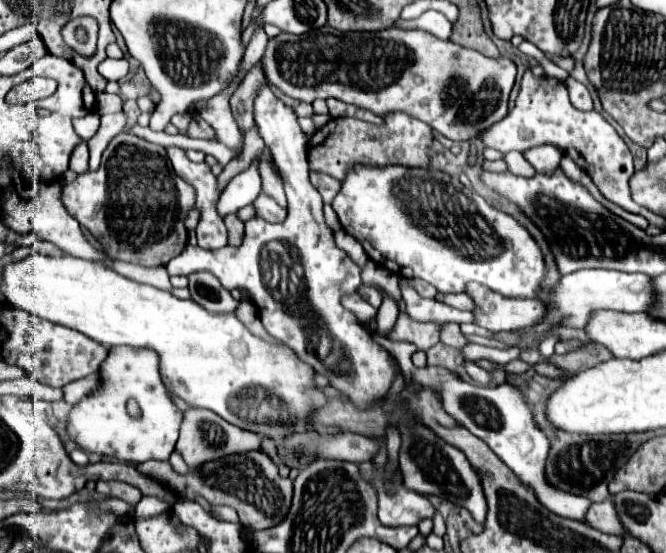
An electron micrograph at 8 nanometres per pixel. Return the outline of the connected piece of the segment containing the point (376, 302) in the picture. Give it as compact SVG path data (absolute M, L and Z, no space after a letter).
M363 285L363 287L359 289L359 295L361 295L367 303L371 303L375 309L379 309L379 305L381 305L381 293L379 293L377 289Z

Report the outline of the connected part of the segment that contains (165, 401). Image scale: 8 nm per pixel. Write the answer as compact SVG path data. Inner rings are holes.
M113 347L99 373L103 377L99 391L71 409L67 423L69 437L85 451L109 455L127 463L143 463L149 459L167 461L175 449L183 413L169 399L169 393L161 383L157 355L149 349ZM129 399L137 401L141 409L139 417L127 413Z

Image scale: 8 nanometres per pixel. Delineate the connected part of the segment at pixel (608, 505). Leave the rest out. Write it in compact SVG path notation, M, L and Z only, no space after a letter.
M607 499L603 503L595 503L589 509L587 525L595 527L597 531L605 531L609 535L619 535L619 537L627 535L627 531L623 531L623 523L619 523L619 515L617 515L611 499Z

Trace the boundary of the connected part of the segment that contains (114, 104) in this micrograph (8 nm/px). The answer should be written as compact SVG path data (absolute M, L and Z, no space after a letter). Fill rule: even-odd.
M99 93L97 95L97 105L95 111L99 115L107 115L107 113L119 113L123 111L123 99L119 95L109 95L109 93Z

